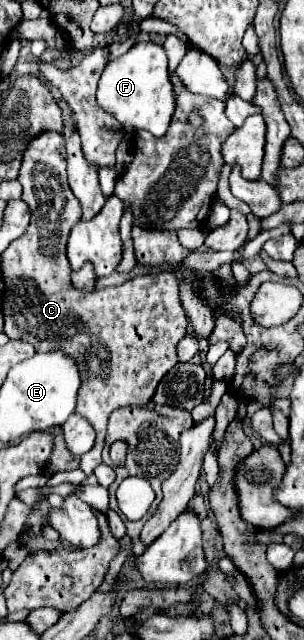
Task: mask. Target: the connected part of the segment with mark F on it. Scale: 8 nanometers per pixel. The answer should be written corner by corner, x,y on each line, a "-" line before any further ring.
139,42
121,58
111,60
99,80
97,104
113,114
125,130
149,130
155,136
163,136
175,110
175,92
167,76
167,56
163,46

